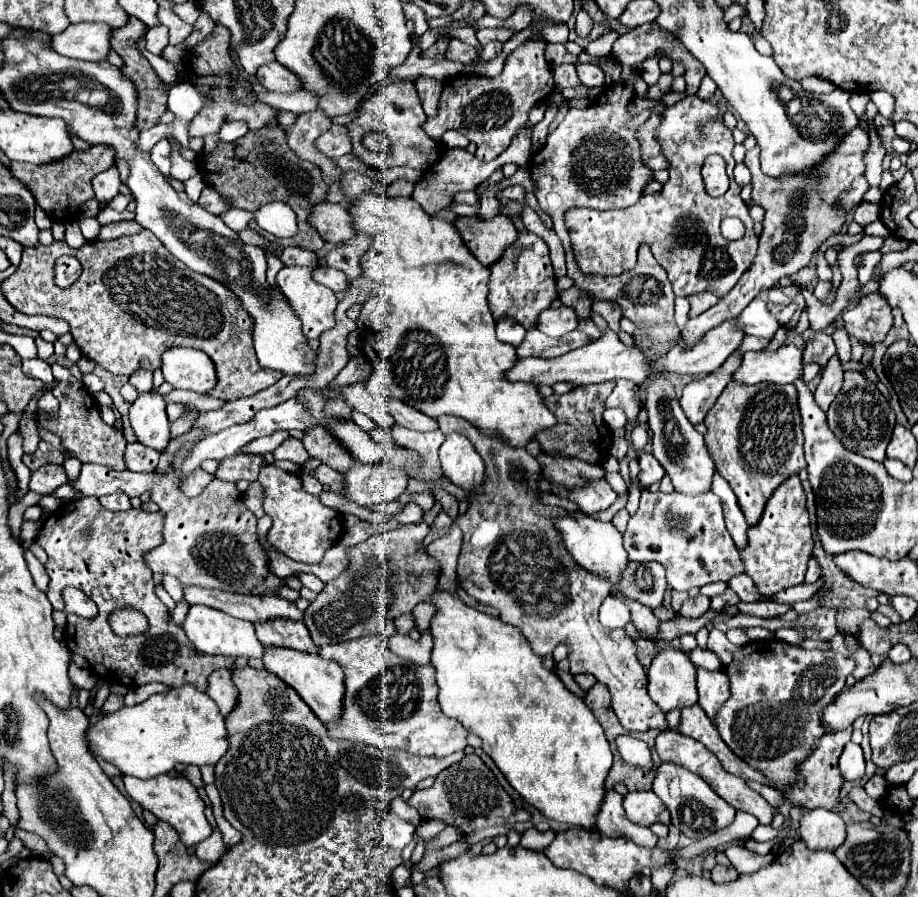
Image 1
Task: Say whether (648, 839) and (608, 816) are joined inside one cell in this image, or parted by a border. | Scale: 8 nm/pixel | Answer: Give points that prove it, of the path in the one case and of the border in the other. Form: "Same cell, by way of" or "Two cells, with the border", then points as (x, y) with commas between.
Same cell, by way of (607, 823)

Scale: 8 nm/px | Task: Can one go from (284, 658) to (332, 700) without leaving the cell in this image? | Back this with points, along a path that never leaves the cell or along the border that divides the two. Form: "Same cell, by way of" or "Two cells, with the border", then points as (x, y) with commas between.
Same cell, by way of (314, 675)

